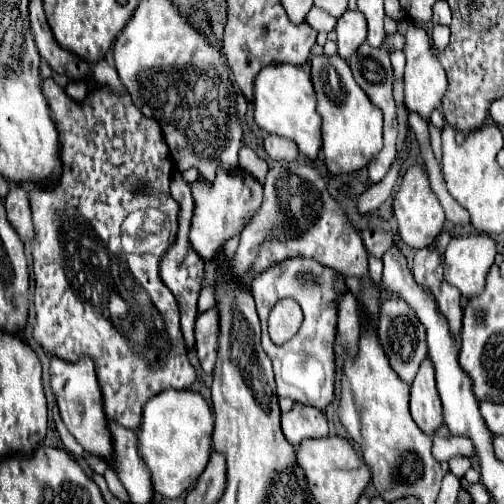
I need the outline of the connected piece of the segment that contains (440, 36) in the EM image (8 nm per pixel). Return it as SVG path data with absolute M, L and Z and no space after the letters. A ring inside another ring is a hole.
M434 25L434 29L432 29L432 41L434 41L434 47L436 47L438 51L444 51L446 45L448 45L448 41L450 41L450 31L448 31L448 27L444 27L444 25Z

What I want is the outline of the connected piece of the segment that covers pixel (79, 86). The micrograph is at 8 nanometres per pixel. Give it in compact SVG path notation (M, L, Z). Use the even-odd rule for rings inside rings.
M74 79L74 81L70 81L70 83L66 85L66 93L68 93L72 99L76 99L76 101L84 99L84 97L88 95L88 89L90 89L90 85L88 85L86 81L80 81L80 79Z

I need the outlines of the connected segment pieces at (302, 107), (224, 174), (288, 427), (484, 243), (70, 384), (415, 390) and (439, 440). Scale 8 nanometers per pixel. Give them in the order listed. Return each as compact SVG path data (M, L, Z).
M270 65L270 69L262 69L256 79L254 79L254 119L256 125L266 131L266 133L274 133L286 139L292 139L294 143L298 143L298 149L302 155L316 159L318 151L322 147L322 139L320 139L320 115L316 111L316 95L314 95L314 87L310 81L310 75L304 69L298 69L296 65Z
M218 169L214 181L196 181L190 185L196 211L192 219L192 231L190 231L190 243L192 249L208 263L208 259L214 259L220 249L238 233L242 233L242 227L250 223L250 219L258 211L258 203L262 201L262 185L244 169L228 171Z
M294 403L294 407L282 415L282 433L288 443L292 443L292 447L298 447L302 439L328 437L330 427L324 411Z
M456 235L444 257L446 281L470 301L484 291L484 279L496 257L496 243L486 235Z
M82 355L76 363L66 363L58 357L50 361L50 385L60 405L60 415L68 431L76 437L76 441L90 453L96 453L104 459L110 457L112 443L106 427L106 415L102 409L102 393L96 379L94 359L90 355Z
M424 359L420 371L416 373L416 379L412 381L410 413L426 435L432 435L442 425L442 403L436 391L434 367L430 359Z
M444 425L432 435L432 439L434 439L432 455L438 461L448 461L450 457L456 457L456 455L466 455L466 457L474 455L472 441L464 437L452 437Z

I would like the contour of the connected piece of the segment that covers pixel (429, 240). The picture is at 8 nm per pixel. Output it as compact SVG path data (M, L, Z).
M418 165L408 167L406 173L400 177L398 191L396 191L394 199L392 199L392 211L394 211L394 217L398 221L398 231L400 231L402 241L412 249L422 249L422 247L432 245L434 239L444 229L444 221L446 221L444 211L442 211L436 195L430 189L426 171L422 167L418 167Z

